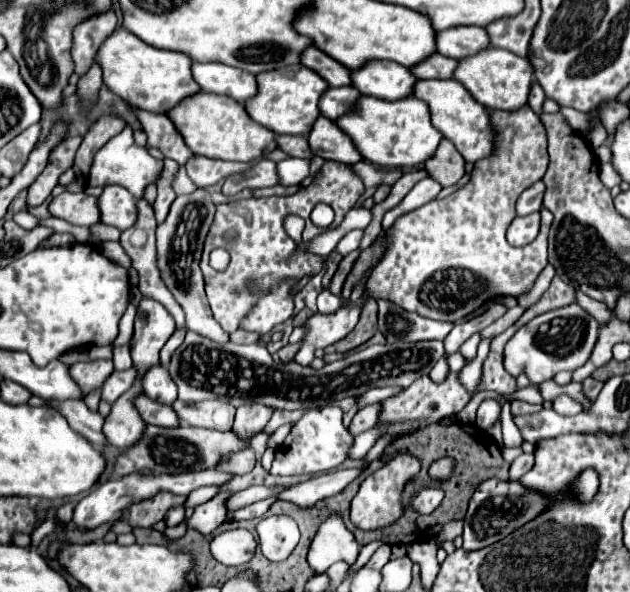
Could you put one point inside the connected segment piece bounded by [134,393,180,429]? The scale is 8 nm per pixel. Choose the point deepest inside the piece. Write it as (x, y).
(152, 412)

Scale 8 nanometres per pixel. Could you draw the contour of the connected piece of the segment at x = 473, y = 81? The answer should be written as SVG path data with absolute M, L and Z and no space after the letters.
M486 47L478 55L460 59L454 71L454 79L460 81L478 103L482 103L488 109L502 109L502 111L516 111L528 103L532 75L534 69L528 59L496 47Z

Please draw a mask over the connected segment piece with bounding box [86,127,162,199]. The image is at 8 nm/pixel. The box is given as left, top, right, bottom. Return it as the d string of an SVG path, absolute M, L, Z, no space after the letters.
M124 127L122 133L118 133L114 139L110 139L94 157L94 163L90 167L90 175L88 175L88 185L90 187L104 187L104 185L122 185L126 187L136 199L142 197L144 193L144 187L154 183L158 179L162 171L162 161L154 159L146 147L138 147L134 143L134 135L132 135L132 129L130 127Z

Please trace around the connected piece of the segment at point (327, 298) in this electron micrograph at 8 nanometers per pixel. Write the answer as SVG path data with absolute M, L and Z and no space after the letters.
M324 289L318 295L318 313L334 313L338 307L342 307L344 303L348 303L344 297L332 295L328 289Z

